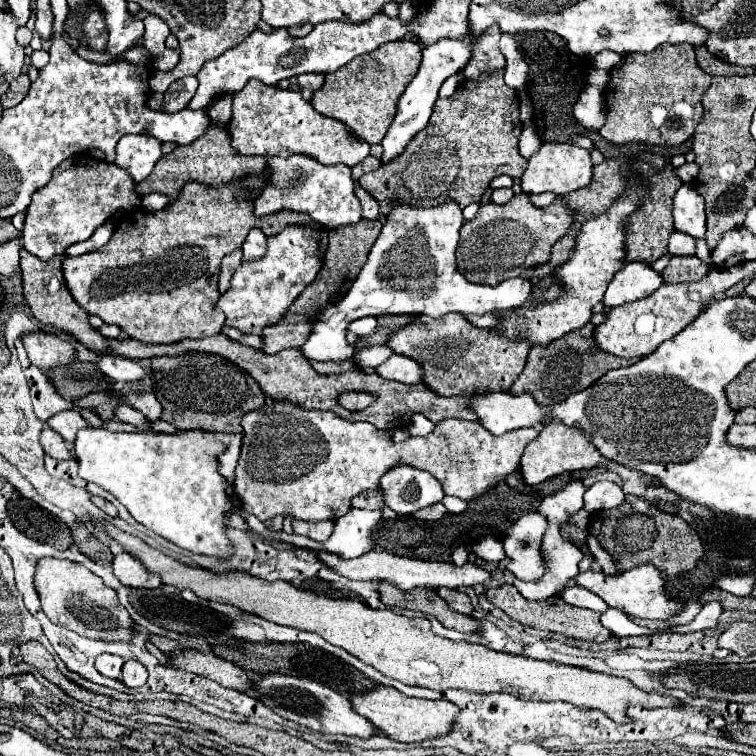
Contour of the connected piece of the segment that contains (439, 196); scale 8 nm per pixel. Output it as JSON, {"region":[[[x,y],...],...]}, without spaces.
{"region":[[[503,70],[495,74],[483,74],[477,82],[463,82],[453,96],[439,98],[433,108],[433,116],[429,124],[413,136],[407,148],[391,162],[381,164],[377,170],[359,178],[359,184],[377,200],[379,216],[387,216],[395,204],[411,204],[411,206],[439,206],[447,200],[455,200],[459,208],[465,208],[471,202],[481,202],[489,182],[501,174],[511,178],[521,178],[527,168],[527,160],[519,154],[517,142],[523,124],[519,120],[519,98],[515,90],[507,88],[503,82]]]}

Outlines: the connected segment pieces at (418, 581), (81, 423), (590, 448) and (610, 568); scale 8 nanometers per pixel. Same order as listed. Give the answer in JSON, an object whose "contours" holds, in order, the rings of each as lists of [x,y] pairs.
{"contours":[[[[371,550],[359,558],[353,560],[343,560],[341,556],[335,556],[331,552],[317,552],[319,560],[323,564],[327,564],[331,570],[335,570],[337,574],[349,578],[349,580],[369,580],[369,582],[391,582],[395,586],[399,586],[401,590],[411,590],[415,586],[423,586],[423,588],[459,588],[463,586],[475,586],[477,582],[485,584],[491,580],[491,574],[487,570],[477,568],[475,564],[467,562],[465,566],[455,566],[455,564],[447,564],[447,562],[433,562],[433,560],[421,560],[421,558],[407,558],[407,556],[395,556],[389,554],[385,550]]],[[[77,410],[59,412],[59,414],[55,414],[47,424],[49,424],[51,430],[59,432],[59,434],[63,436],[63,440],[67,440],[67,442],[71,442],[71,444],[75,442],[77,430],[87,428],[87,422],[83,420],[83,416],[81,416]]],[[[549,422],[535,440],[531,440],[531,444],[527,444],[523,458],[521,458],[521,476],[523,482],[529,486],[535,486],[547,478],[559,476],[563,472],[575,472],[575,470],[589,470],[589,468],[597,468],[597,466],[605,466],[609,464],[607,458],[603,458],[599,454],[599,450],[591,444],[591,440],[587,440],[581,432],[579,426],[567,426],[567,424],[559,424],[559,422]]],[[[587,536],[587,544],[589,544],[589,550],[595,554],[596,565],[607,575],[613,575],[617,573],[617,569],[613,563],[612,557],[606,552],[595,536]]]]}

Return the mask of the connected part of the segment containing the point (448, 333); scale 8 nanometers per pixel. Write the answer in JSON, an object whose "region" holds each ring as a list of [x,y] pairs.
{"region":[[[447,314],[441,318],[417,316],[411,324],[397,330],[387,346],[401,356],[413,356],[423,368],[423,382],[439,396],[487,394],[493,390],[509,390],[523,372],[529,340],[511,340],[493,328],[477,328],[465,316]]]}

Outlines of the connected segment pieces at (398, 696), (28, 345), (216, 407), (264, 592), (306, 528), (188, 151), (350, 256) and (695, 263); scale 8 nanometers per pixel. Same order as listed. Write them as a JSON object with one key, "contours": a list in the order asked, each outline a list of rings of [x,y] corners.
{"contours":[[[[381,684],[365,694],[353,694],[349,700],[357,714],[365,716],[375,728],[379,728],[391,740],[397,740],[397,742],[421,742],[433,736],[443,736],[451,730],[453,720],[459,712],[459,708],[447,700],[411,698],[391,686],[381,686]]],[[[41,330],[23,332],[21,342],[27,350],[27,356],[29,356],[31,364],[41,368],[41,370],[49,370],[49,368],[55,368],[55,366],[65,366],[75,356],[73,346],[65,338],[61,338],[57,334],[51,334],[51,332],[41,332]]],[[[185,352],[177,356],[159,356],[151,360],[153,368],[153,392],[157,400],[163,406],[161,420],[173,424],[179,430],[207,430],[207,432],[241,432],[241,418],[257,410],[265,404],[265,394],[261,392],[259,384],[239,366],[231,364],[229,360],[215,356],[215,354],[203,354],[203,352]]],[[[107,524],[107,534],[119,542],[129,554],[139,556],[145,568],[153,574],[159,574],[163,584],[175,586],[179,590],[191,590],[199,598],[215,600],[223,604],[231,604],[241,608],[243,612],[257,614],[269,622],[295,626],[299,630],[315,632],[325,638],[329,644],[345,648],[359,660],[371,664],[385,676],[397,678],[411,686],[423,686],[431,690],[445,692],[449,688],[465,688],[473,692],[511,692],[521,700],[563,700],[573,706],[581,708],[595,708],[605,712],[615,722],[625,722],[627,714],[625,708],[629,704],[641,704],[645,708],[661,708],[671,706],[673,698],[661,694],[647,694],[635,688],[629,680],[589,672],[575,666],[563,666],[543,660],[533,660],[519,654],[505,654],[491,650],[481,644],[467,644],[455,642],[449,638],[441,638],[431,630],[427,618],[405,618],[393,614],[391,610],[373,610],[359,600],[351,598],[327,598],[315,592],[307,592],[295,588],[289,582],[269,582],[245,572],[231,572],[231,574],[215,574],[203,568],[193,568],[183,562],[177,562],[163,552],[147,546],[143,540],[117,530],[115,526]]],[[[293,520],[293,532],[303,534],[311,540],[323,542],[331,536],[333,532],[333,520],[323,520],[323,522],[309,522],[309,520]]],[[[211,126],[203,136],[199,136],[199,140],[193,140],[189,146],[179,146],[171,154],[163,156],[159,164],[155,164],[155,170],[151,172],[151,176],[147,176],[143,182],[137,184],[137,194],[147,196],[151,192],[161,192],[169,196],[169,200],[173,202],[181,186],[187,182],[203,182],[209,188],[219,184],[239,182],[241,178],[259,176],[263,172],[265,162],[267,160],[263,156],[239,156],[231,148],[229,134],[219,126]]],[[[359,220],[355,224],[329,230],[329,248],[325,254],[325,266],[321,268],[319,276],[299,294],[299,300],[291,304],[291,308],[287,310],[287,316],[283,316],[279,324],[271,324],[271,328],[263,328],[261,352],[275,354],[285,348],[299,350],[303,342],[307,342],[311,334],[311,324],[319,316],[321,306],[327,306],[335,302],[337,298],[343,298],[343,294],[347,294],[347,290],[351,288],[351,282],[357,278],[359,270],[363,268],[367,254],[371,250],[371,244],[377,240],[379,232],[381,232],[381,220]]],[[[673,256],[663,270],[665,282],[697,282],[709,272],[709,266],[697,256]]]]}

